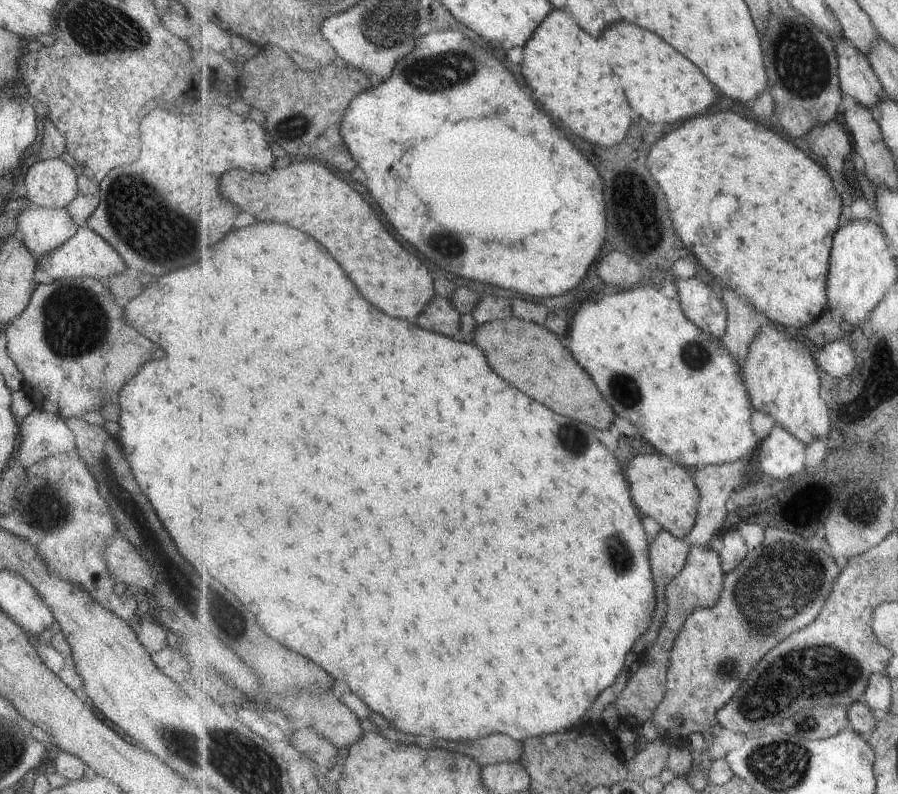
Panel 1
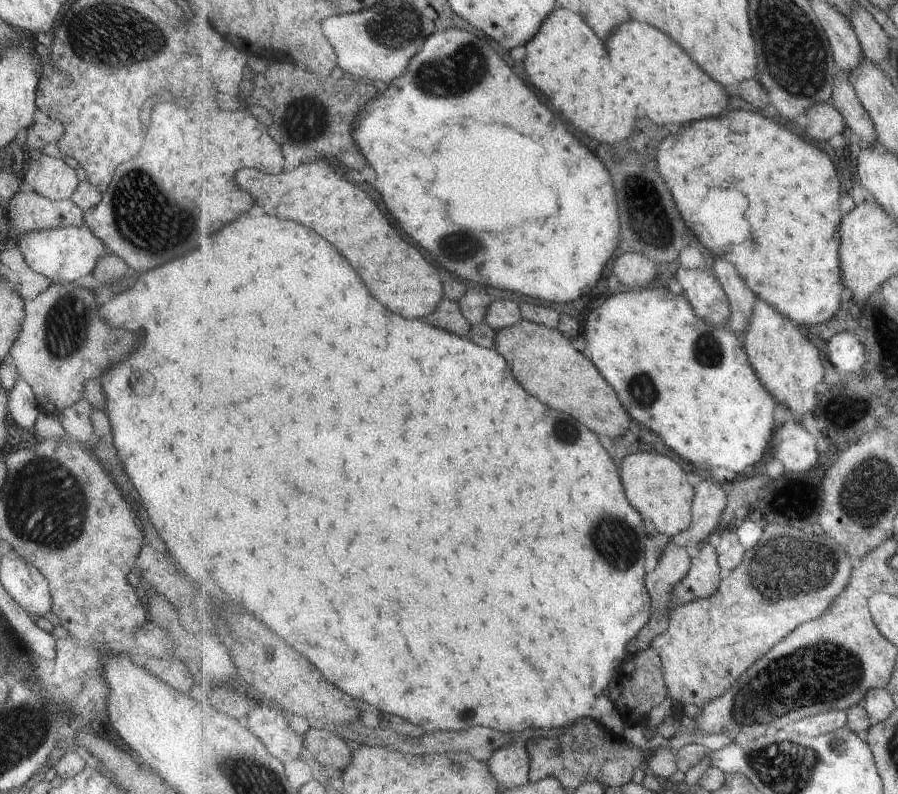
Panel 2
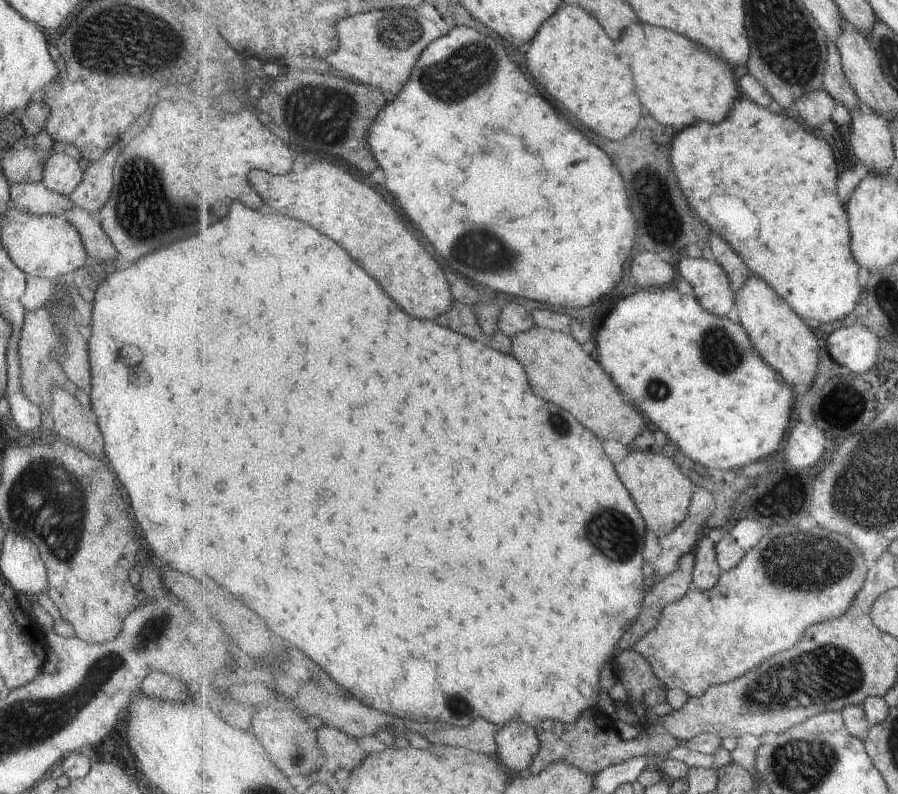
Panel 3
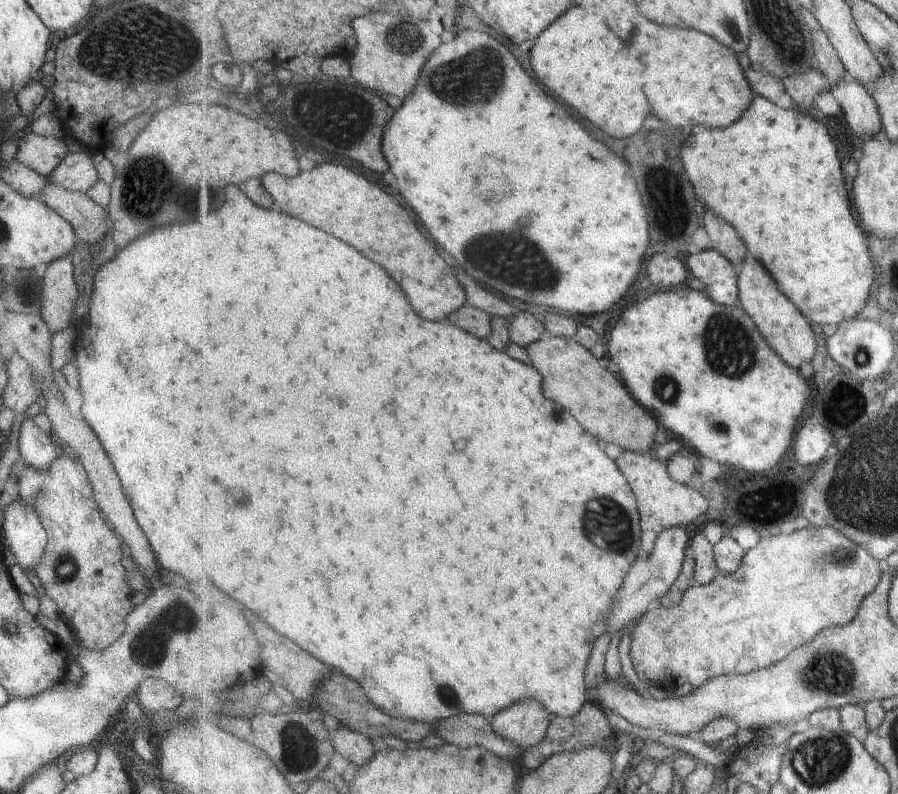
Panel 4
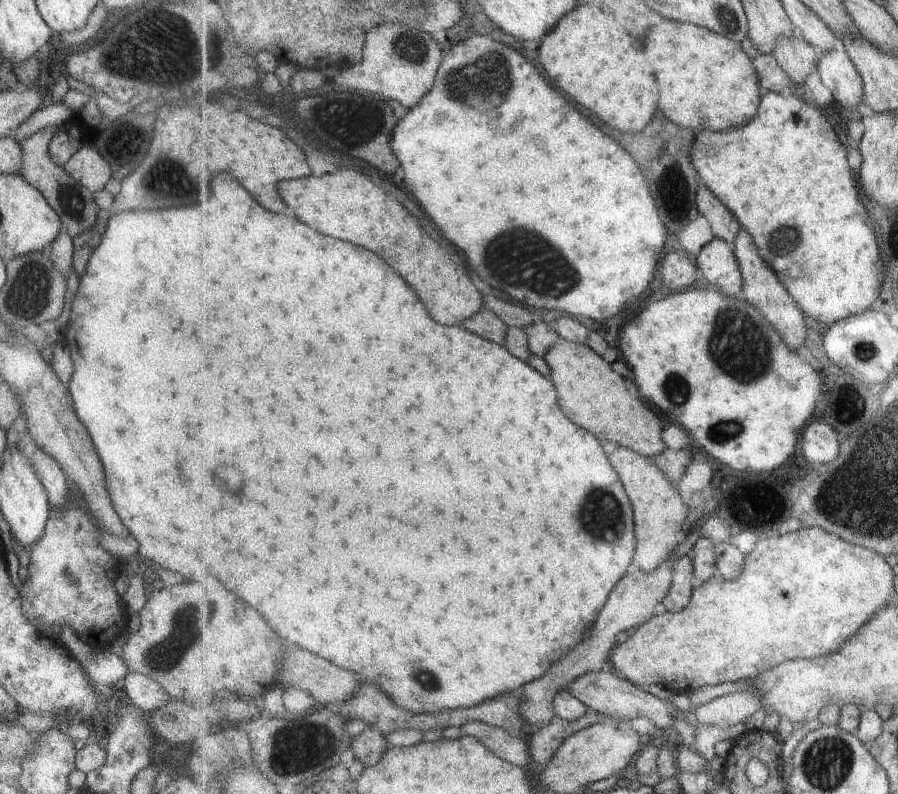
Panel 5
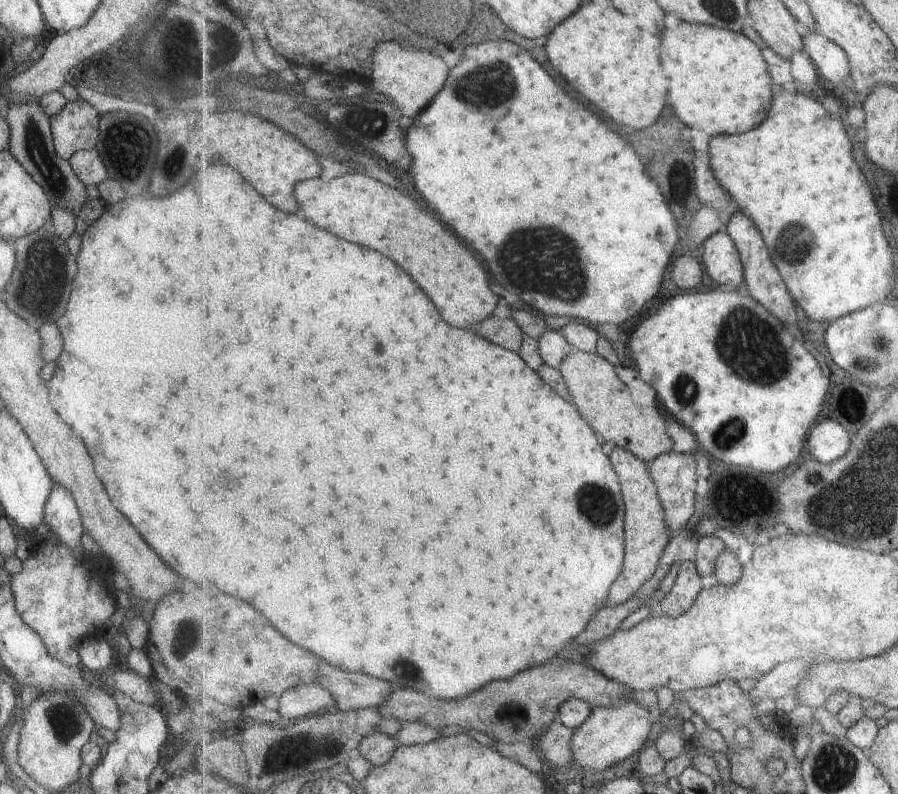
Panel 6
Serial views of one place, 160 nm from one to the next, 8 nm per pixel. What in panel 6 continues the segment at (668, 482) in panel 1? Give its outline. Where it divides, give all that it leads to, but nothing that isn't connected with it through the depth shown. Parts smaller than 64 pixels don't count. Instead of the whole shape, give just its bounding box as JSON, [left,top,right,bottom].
[605,448,670,606]

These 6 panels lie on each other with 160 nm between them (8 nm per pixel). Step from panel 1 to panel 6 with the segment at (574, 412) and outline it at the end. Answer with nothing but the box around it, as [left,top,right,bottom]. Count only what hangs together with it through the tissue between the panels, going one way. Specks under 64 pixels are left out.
[560,349,675,464]

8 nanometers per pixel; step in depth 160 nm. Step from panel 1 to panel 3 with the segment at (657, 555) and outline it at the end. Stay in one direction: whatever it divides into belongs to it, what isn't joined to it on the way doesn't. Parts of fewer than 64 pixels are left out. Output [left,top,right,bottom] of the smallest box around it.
[619,552,695,651]

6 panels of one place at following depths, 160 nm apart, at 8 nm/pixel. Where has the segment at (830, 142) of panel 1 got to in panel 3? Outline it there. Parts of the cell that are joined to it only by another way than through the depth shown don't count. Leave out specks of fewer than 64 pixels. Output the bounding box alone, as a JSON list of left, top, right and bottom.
[793,90,836,129]

